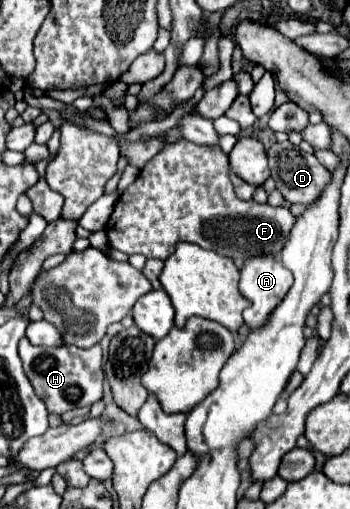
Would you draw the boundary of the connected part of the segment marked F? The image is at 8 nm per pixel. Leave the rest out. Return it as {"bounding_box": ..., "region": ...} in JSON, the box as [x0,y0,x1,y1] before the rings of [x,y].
{"bounding_box":[106,140,296,260],"region":[[[178,140],[176,144],[168,144],[160,154],[156,154],[156,156],[142,168],[140,176],[124,190],[124,194],[122,194],[120,200],[116,202],[114,212],[112,212],[112,216],[110,216],[108,224],[106,224],[106,234],[108,234],[108,240],[110,240],[110,248],[120,250],[120,252],[124,252],[124,254],[128,254],[128,256],[130,256],[130,254],[144,254],[146,258],[166,260],[166,258],[174,252],[174,248],[176,248],[178,242],[194,242],[194,244],[198,244],[198,246],[202,246],[202,248],[206,248],[206,250],[214,250],[214,252],[218,252],[218,254],[222,254],[222,256],[248,260],[248,258],[252,258],[252,256],[262,256],[262,254],[272,254],[272,256],[280,254],[282,248],[284,248],[284,244],[288,242],[288,236],[290,236],[290,230],[292,230],[294,222],[296,222],[296,218],[292,216],[292,212],[290,212],[288,208],[274,208],[274,206],[270,206],[270,204],[258,204],[258,202],[254,202],[254,200],[244,202],[244,200],[240,200],[240,198],[234,194],[234,186],[232,186],[232,182],[230,182],[228,154],[224,154],[218,144],[212,144],[212,146],[204,144],[204,146],[202,146],[202,144],[194,144],[194,142],[188,142],[188,140]]]}

